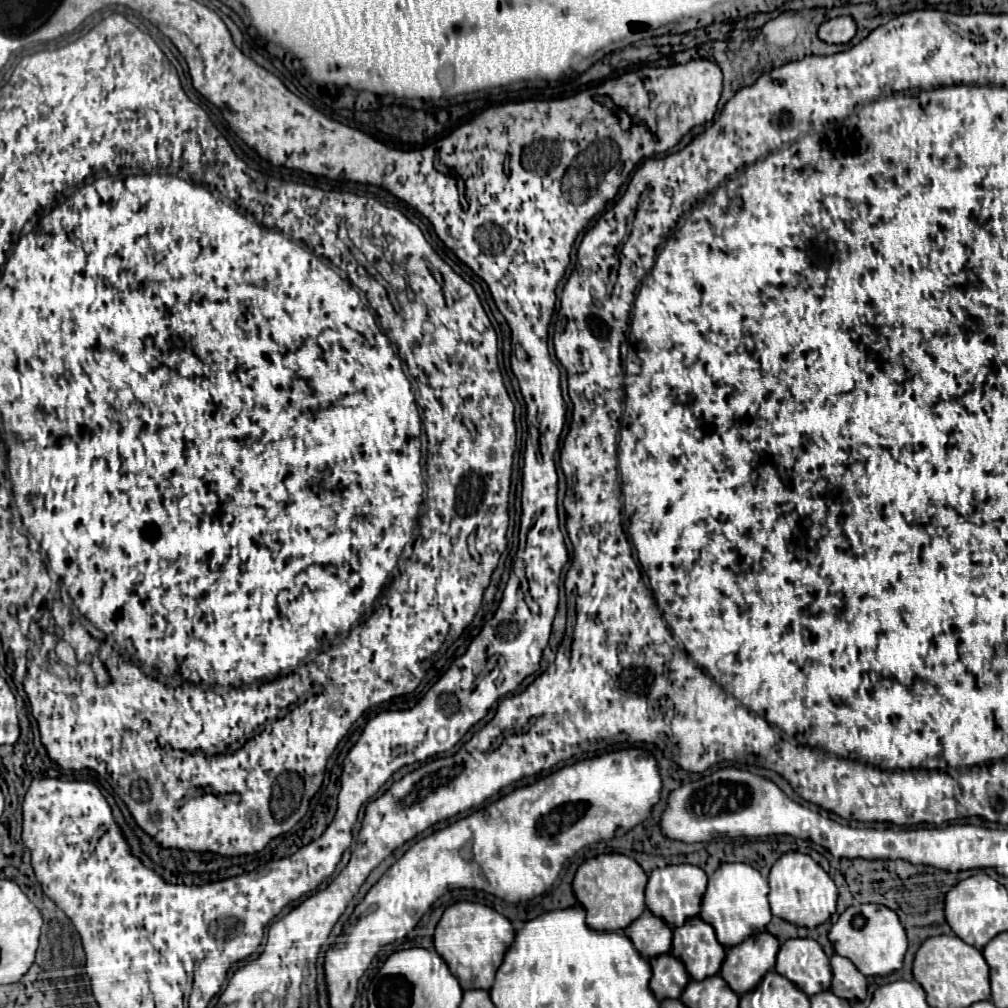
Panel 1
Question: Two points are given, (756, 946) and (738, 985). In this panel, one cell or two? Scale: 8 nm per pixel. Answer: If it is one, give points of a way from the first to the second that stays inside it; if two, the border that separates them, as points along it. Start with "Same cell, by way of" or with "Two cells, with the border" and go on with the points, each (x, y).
Same cell, by way of (745, 966)

